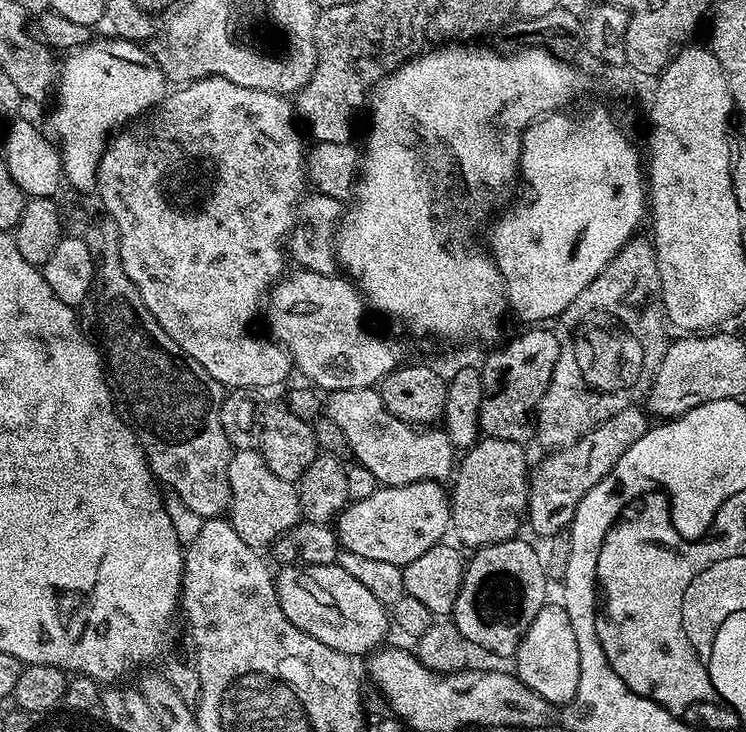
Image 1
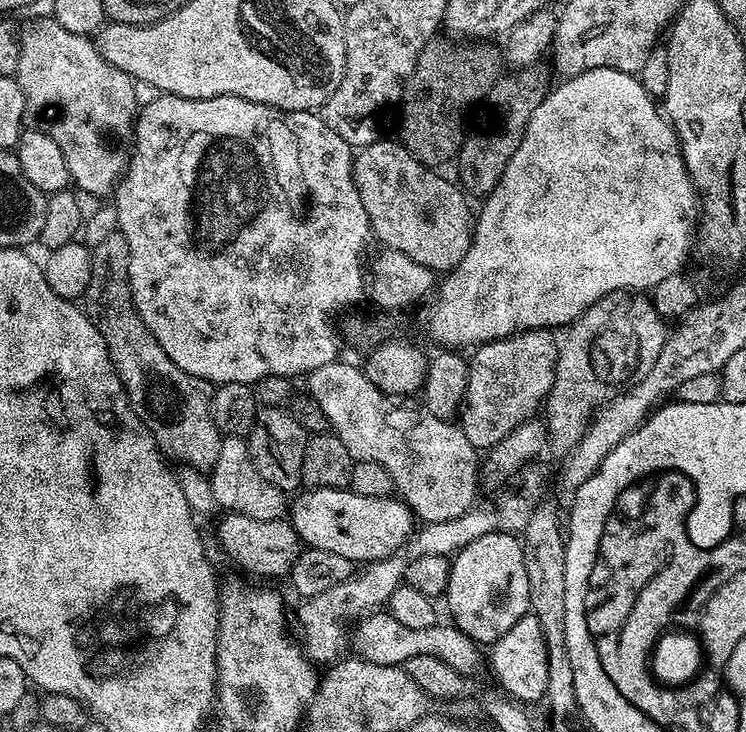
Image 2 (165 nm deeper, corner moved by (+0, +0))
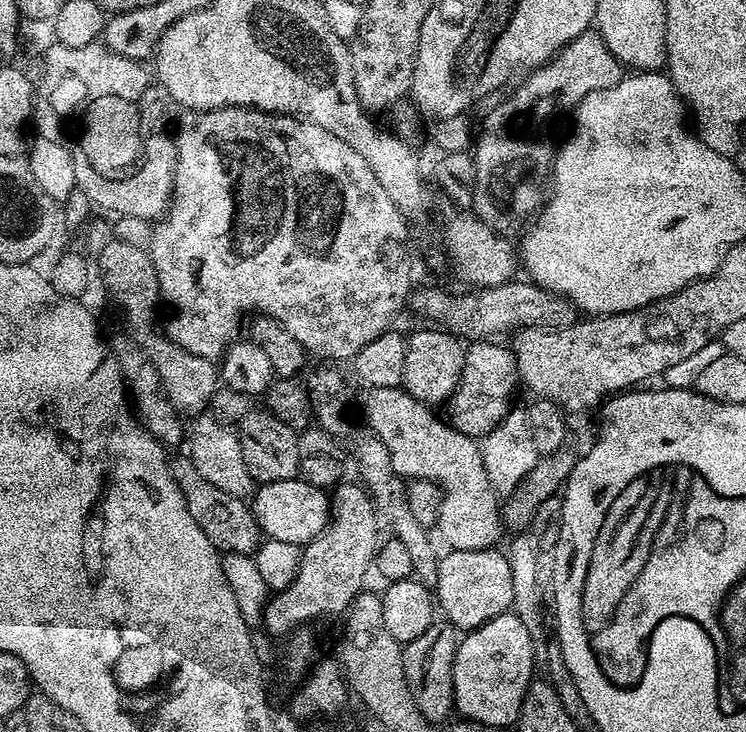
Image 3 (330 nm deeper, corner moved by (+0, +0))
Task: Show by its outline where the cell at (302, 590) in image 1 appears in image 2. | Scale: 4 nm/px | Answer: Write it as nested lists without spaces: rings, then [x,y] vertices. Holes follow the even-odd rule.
[[[377,610],[372,615],[364,617],[351,629],[350,648],[356,651],[353,653],[359,659],[382,666],[404,666],[410,658],[418,658],[418,654],[430,654],[442,658],[446,666],[454,666],[454,670],[458,670],[458,674],[465,678],[480,676],[486,672],[486,656],[485,653],[484,656],[480,653],[483,652],[481,645],[455,624],[437,622],[426,630],[410,630],[410,626],[402,626],[402,622],[398,622],[384,610]]]

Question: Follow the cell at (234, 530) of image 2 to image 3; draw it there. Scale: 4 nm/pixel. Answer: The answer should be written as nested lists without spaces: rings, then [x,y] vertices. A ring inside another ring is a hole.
[[[187,456],[171,457],[170,467],[174,482],[178,482],[178,490],[182,490],[182,498],[190,506],[190,514],[194,514],[194,522],[202,526],[202,534],[210,538],[210,542],[222,554],[228,552],[237,552],[238,555],[244,556],[255,553],[256,549],[262,543],[262,533],[256,516],[252,513],[251,507],[245,501],[234,498],[218,486],[206,482],[202,474],[198,474],[198,466]]]

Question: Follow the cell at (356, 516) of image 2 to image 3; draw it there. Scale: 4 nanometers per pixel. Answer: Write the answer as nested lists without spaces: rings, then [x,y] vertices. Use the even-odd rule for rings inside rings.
[[[303,478],[260,484],[250,500],[252,513],[261,533],[267,539],[291,544],[306,545],[328,525],[330,519],[330,496],[325,489],[316,488]]]

